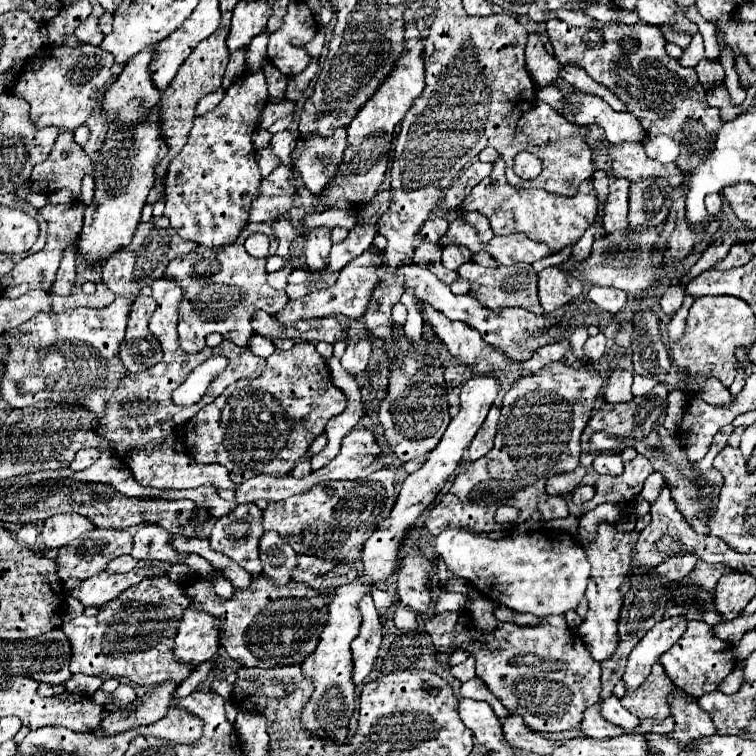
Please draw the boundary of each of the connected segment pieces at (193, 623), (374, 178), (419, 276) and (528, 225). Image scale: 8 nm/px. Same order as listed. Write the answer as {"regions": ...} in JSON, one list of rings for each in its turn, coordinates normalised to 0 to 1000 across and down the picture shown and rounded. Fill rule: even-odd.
{"regions":[[[[247,807],[231,841],[231,870],[237,876],[263,881],[282,873],[290,860],[292,820],[263,807]]],[[[536,37],[536,69],[522,77],[520,90],[515,101],[501,111],[491,132],[485,132],[475,148],[467,153],[464,164],[459,167],[459,196],[451,217],[448,233],[438,241],[438,249],[433,249],[433,259],[427,265],[419,262],[414,272],[427,280],[438,275],[438,270],[448,262],[459,262],[472,272],[483,272],[496,254],[507,243],[507,233],[512,225],[512,212],[517,201],[517,188],[520,188],[520,175],[522,167],[533,159],[536,148],[544,143],[546,132],[560,122],[560,103],[562,103],[562,90],[560,90],[560,53],[554,48],[546,48],[544,37]]],[[[544,349],[544,352],[536,352],[528,357],[533,365],[536,365],[536,378],[538,381],[549,381],[549,392],[557,397],[557,399],[567,399],[575,410],[581,410],[583,415],[589,415],[594,423],[610,423],[615,426],[618,431],[634,437],[634,442],[639,444],[639,450],[649,458],[657,458],[660,463],[671,466],[676,474],[681,476],[700,476],[705,463],[713,460],[713,458],[721,458],[721,455],[729,455],[734,450],[742,450],[742,442],[747,439],[750,429],[747,426],[739,426],[739,434],[729,434],[729,429],[721,423],[721,418],[708,418],[708,415],[700,415],[700,413],[692,413],[692,410],[668,410],[663,415],[652,415],[647,413],[644,407],[639,407],[626,392],[615,389],[615,392],[604,392],[594,384],[594,378],[589,373],[583,373],[567,354],[562,352],[554,352],[554,349]],[[726,434],[726,439],[721,442],[718,437]]],[[[660,206],[652,214],[652,228],[623,251],[623,257],[610,270],[610,278],[631,278],[644,286],[653,311],[672,312],[681,307],[694,307],[705,317],[721,320],[731,333],[737,333],[753,323],[761,323],[771,312],[776,299],[787,291],[790,270],[792,267],[782,238],[774,238],[758,262],[737,259],[721,251],[679,249],[668,235],[668,214]]]]}

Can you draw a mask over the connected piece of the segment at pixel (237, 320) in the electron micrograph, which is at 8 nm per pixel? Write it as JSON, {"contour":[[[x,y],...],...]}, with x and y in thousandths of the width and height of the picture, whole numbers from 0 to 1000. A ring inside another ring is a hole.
{"contour":[[[329,296],[306,325],[271,328],[269,333],[253,333],[224,347],[218,365],[226,365],[242,376],[242,399],[237,407],[237,455],[245,466],[269,463],[271,444],[279,439],[290,439],[298,450],[313,458],[327,458],[337,442],[332,434],[335,413],[351,410],[356,415],[366,415],[382,399],[377,384],[364,384],[353,376],[351,341],[329,339],[321,325],[324,315],[337,307],[348,307],[358,315],[356,336],[364,336],[366,317],[361,315],[356,296]],[[292,378],[306,378],[306,384],[292,384]]]}

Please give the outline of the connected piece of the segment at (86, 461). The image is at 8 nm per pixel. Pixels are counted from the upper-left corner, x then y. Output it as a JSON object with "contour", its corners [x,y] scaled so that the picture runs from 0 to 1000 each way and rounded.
{"contour":[[[118,593],[118,595],[104,595],[102,603],[99,603],[99,608],[94,611],[94,619],[97,619],[97,622],[112,622],[112,619],[118,619],[131,603],[134,603],[131,595],[123,595],[123,593]]]}

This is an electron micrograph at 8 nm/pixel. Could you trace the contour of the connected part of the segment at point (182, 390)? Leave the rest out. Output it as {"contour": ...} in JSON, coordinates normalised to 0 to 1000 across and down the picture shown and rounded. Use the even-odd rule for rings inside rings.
{"contour":[[[282,468],[276,471],[271,479],[266,479],[261,487],[255,487],[250,492],[250,497],[245,500],[242,508],[237,508],[229,516],[229,534],[234,537],[253,537],[258,532],[263,532],[271,521],[271,516],[276,513],[276,508],[282,505],[282,500],[287,500],[298,487],[300,487],[303,476],[298,471]]]}

